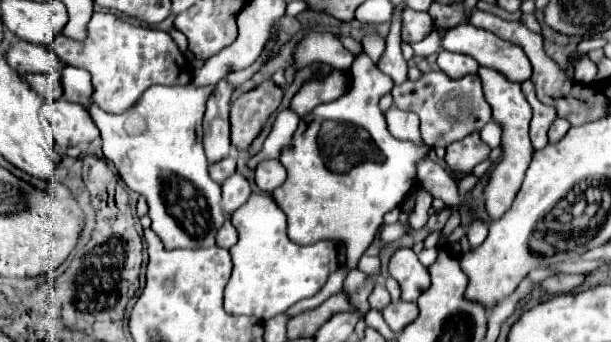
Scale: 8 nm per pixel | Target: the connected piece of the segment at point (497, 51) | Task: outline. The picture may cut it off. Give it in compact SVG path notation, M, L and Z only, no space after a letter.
M462 22L450 30L446 30L444 38L442 38L442 48L448 52L458 52L458 54L468 54L472 56L480 66L488 66L494 68L498 72L502 72L508 80L514 82L524 82L532 76L532 66L530 60L524 56L524 50L512 42L500 40L496 34L488 32L488 30L480 30L476 26L472 26L470 22Z

